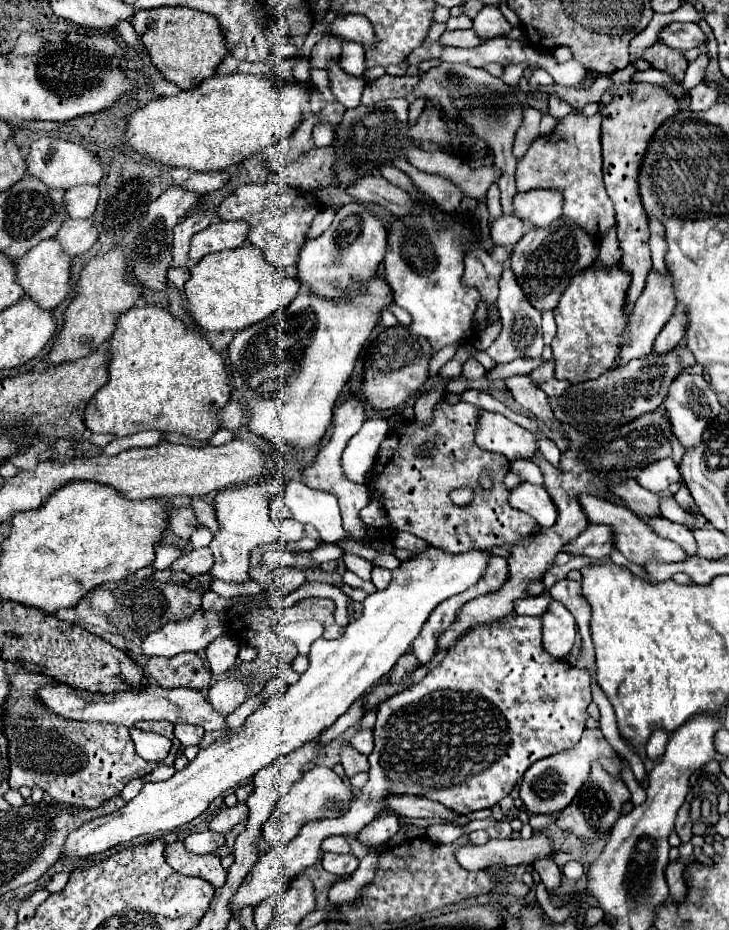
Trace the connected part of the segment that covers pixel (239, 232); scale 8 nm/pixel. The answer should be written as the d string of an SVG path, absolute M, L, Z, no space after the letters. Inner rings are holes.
M218 221L192 237L190 259L200 261L208 253L236 249L246 243L250 225L246 221Z

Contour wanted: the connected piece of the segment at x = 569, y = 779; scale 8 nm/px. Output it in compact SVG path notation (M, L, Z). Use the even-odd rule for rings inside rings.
M600 727L586 729L582 733L582 739L572 749L560 751L560 753L554 753L552 757L544 757L544 759L536 761L536 765L532 765L524 773L524 779L520 785L520 799L524 801L524 807L534 815L536 813L560 813L562 809L568 807L568 803L572 803L576 793L588 781L590 767L594 761L600 763L612 777L622 775L622 759L610 747L610 743L604 739Z

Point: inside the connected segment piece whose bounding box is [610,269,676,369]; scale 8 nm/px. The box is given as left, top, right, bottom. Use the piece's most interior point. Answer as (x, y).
(656, 305)

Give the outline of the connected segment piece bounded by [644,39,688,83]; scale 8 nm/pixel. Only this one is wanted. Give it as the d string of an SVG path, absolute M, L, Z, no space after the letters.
M658 39L652 47L646 49L644 59L650 61L656 69L672 73L678 79L678 83L684 79L684 71L686 71L688 61L686 61L682 49L674 49L674 47L670 47Z

